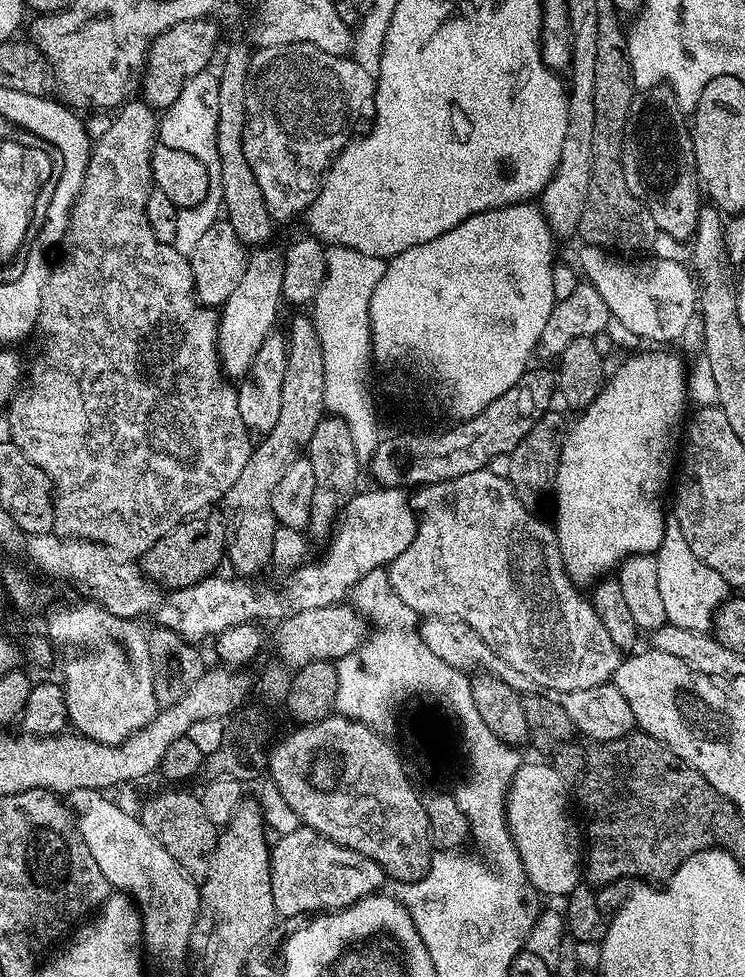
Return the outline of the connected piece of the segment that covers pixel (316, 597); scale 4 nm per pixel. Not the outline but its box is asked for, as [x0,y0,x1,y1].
[154,486,418,642]

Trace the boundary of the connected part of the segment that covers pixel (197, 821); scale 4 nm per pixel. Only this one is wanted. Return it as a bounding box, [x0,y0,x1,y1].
[138,790,218,878]

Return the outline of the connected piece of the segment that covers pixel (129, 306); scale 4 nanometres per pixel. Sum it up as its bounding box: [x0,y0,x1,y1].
[6,98,254,558]

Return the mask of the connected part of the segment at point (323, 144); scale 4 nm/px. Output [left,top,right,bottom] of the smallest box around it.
[244,44,376,221]

